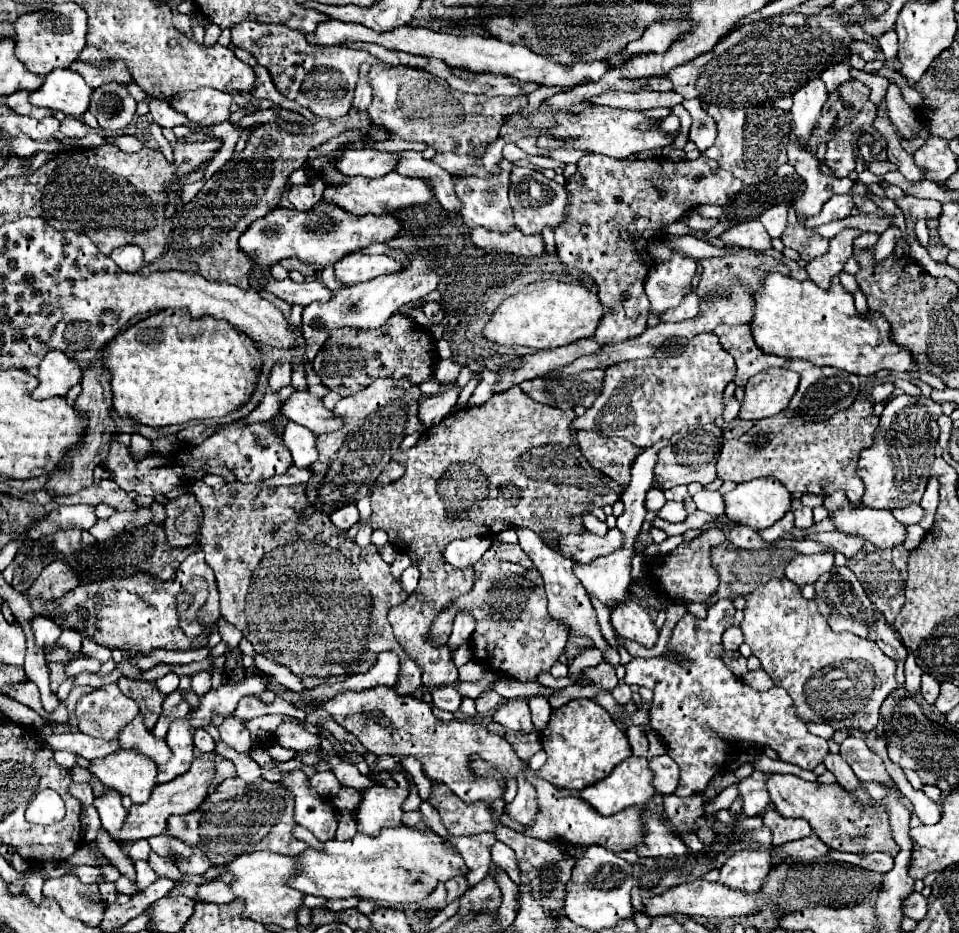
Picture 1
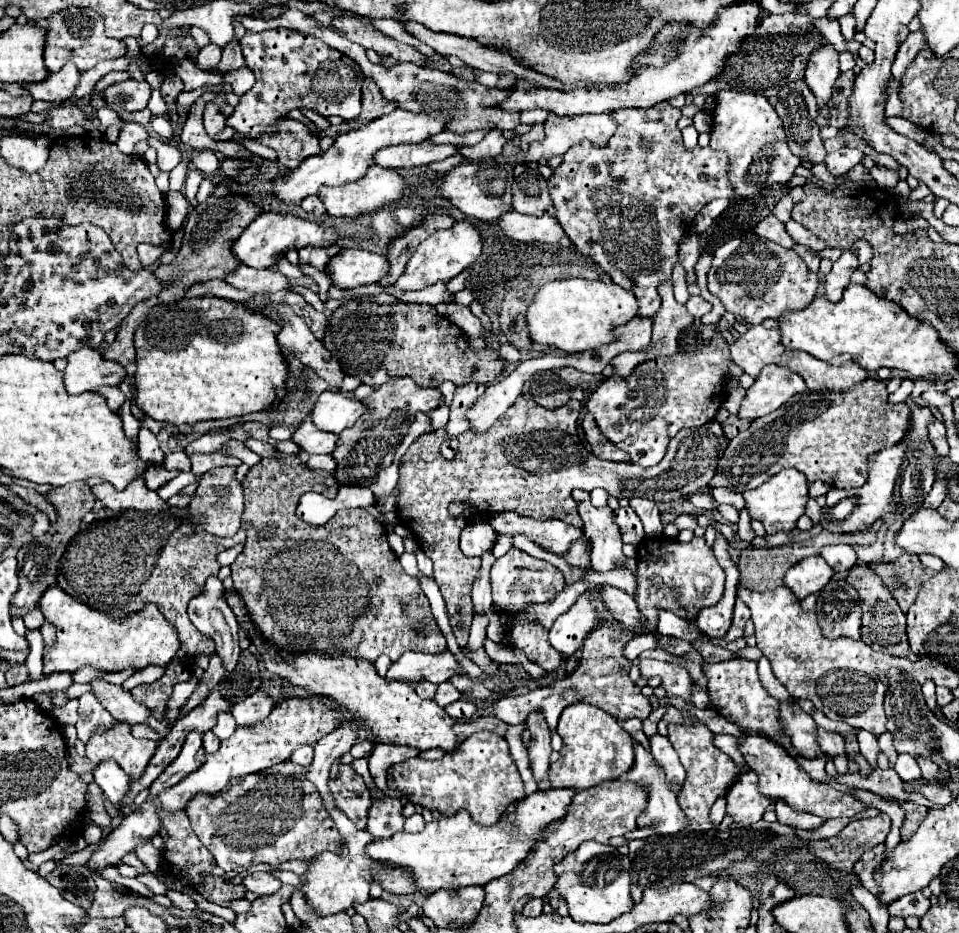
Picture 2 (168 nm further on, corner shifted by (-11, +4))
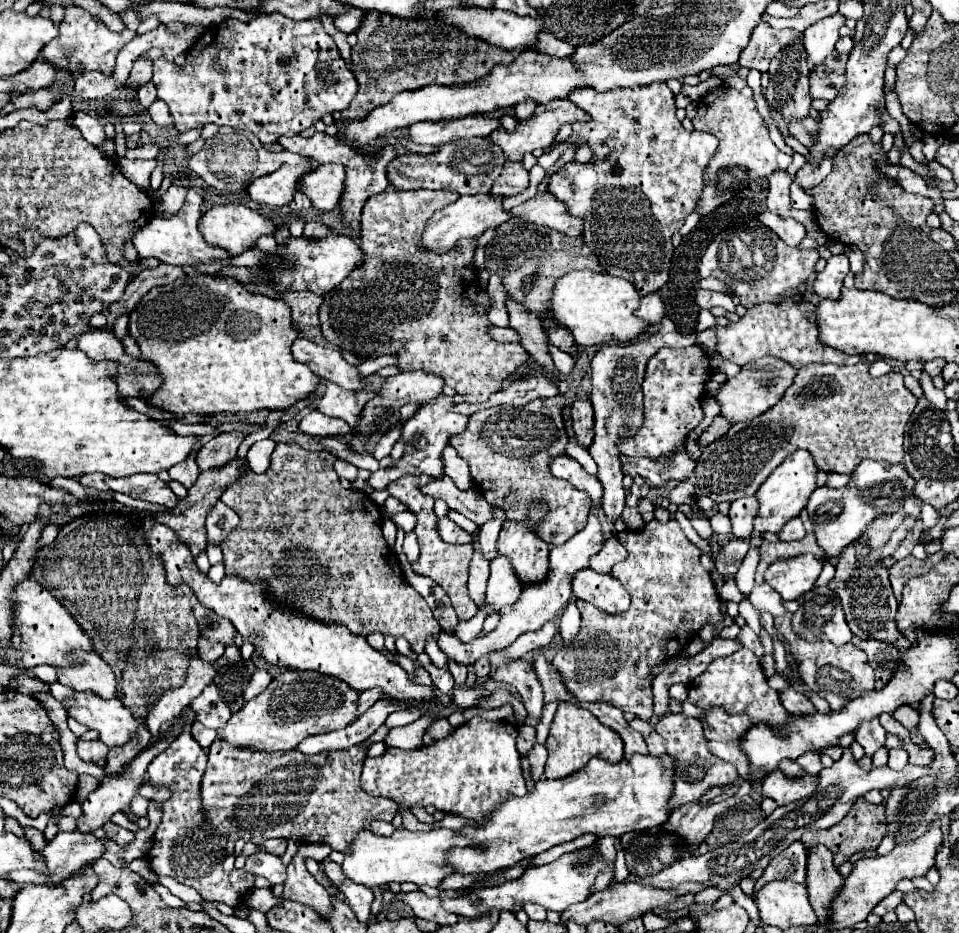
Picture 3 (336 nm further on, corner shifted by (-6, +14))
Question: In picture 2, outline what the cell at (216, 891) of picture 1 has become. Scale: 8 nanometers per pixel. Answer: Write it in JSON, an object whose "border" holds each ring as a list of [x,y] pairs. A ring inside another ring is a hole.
{"border":[[[255,872],[251,876],[245,876],[245,880],[241,882],[249,892],[255,892],[255,894],[271,894],[271,892],[277,892],[281,888],[281,882],[271,876],[269,872]]]}

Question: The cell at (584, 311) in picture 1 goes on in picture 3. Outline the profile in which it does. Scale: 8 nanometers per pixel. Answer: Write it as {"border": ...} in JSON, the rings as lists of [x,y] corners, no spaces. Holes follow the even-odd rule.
{"border":[[[590,270],[568,272],[554,286],[550,310],[554,320],[564,324],[578,346],[598,346],[608,344],[612,340],[632,342],[640,334],[644,334],[650,324],[640,320],[634,312],[640,306],[640,294],[630,280],[616,278],[610,274],[598,274]]]}

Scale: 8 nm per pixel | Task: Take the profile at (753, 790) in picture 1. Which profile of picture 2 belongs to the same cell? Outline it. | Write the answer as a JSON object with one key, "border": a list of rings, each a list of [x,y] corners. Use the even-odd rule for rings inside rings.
{"border":[[[753,770],[739,776],[727,792],[727,814],[733,816],[733,826],[747,826],[761,820],[771,798],[759,792],[759,778]]]}

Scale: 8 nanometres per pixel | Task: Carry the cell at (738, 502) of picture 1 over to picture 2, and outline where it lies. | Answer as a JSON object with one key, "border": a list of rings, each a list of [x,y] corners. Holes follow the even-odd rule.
{"border":[[[791,468],[771,476],[759,488],[743,492],[743,500],[745,500],[747,512],[751,514],[751,518],[763,522],[767,534],[777,534],[777,532],[793,530],[797,518],[801,514],[805,514],[807,498],[809,498],[809,494],[807,494],[807,480],[803,478],[803,474],[799,474],[797,470],[791,470]]]}

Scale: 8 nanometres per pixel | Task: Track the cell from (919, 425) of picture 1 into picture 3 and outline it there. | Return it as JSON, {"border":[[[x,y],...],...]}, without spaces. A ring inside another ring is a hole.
{"border":[[[864,460],[852,476],[852,482],[844,488],[816,488],[814,496],[810,496],[810,502],[806,506],[810,520],[814,524],[816,542],[824,552],[824,560],[838,556],[848,544],[856,542],[876,516],[894,514],[896,510],[900,510],[914,488],[914,482],[910,480],[902,464],[884,470],[884,464]]]}

